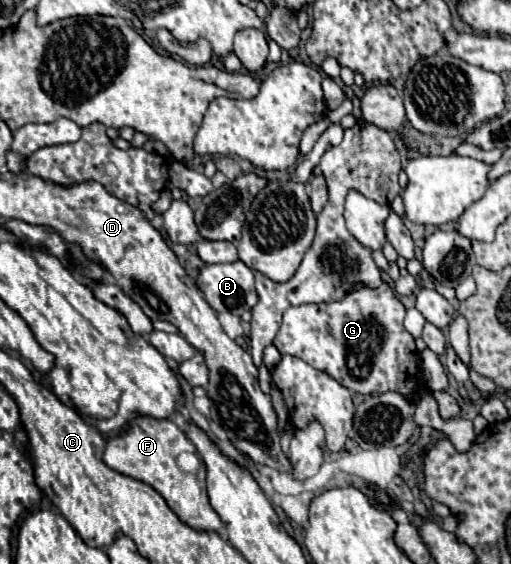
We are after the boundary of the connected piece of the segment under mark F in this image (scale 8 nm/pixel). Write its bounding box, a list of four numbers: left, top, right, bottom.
[104,416,226,532]

